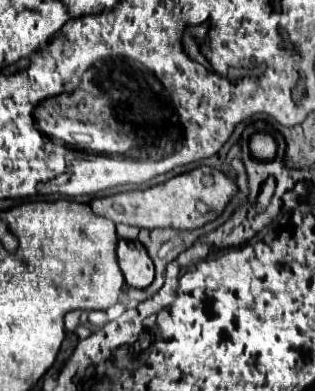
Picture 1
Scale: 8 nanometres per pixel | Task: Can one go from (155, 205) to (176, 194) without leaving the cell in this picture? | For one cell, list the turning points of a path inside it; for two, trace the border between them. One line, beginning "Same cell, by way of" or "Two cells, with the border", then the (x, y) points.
Same cell, by way of (168, 200)

